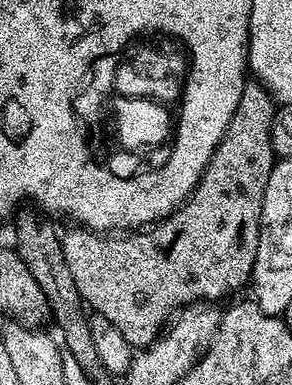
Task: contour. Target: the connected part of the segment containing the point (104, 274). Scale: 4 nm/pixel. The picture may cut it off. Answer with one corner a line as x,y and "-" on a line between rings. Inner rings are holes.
257,83
244,84
239,102
236,103
236,111
232,115
232,119
228,123
228,127
216,147
212,159
206,164
206,170
202,172
202,178
198,181
198,186
194,188
194,192
174,212
170,213
167,217
163,217
160,221
155,221
145,231
130,231
125,235
107,235
105,232
85,227
70,227
74,229
61,234
64,259
68,263
68,271
72,271
72,279
76,283
76,291
80,291
83,302
95,314
108,319
109,323
112,323
112,326
116,327
117,331
120,331
120,334
124,335
124,339
132,347
145,347
152,344
159,333
166,328
171,318
179,311
185,309
187,305
221,302
221,297
226,297
229,293
236,292
245,281
247,284
253,278
254,264
256,263
256,247
260,243
260,211
264,203
264,187
268,187
268,175
272,171
276,160
276,154
272,147
272,139
270,138
270,128
274,122
275,112
276,102
264,86

